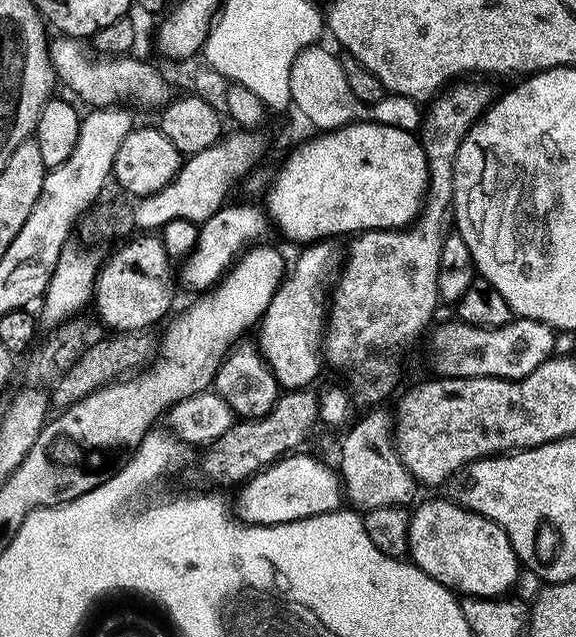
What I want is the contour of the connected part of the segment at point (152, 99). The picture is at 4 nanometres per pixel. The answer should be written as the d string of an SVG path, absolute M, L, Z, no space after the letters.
M67 36L53 37L48 43L48 51L59 85L69 86L88 108L124 104L127 98L133 102L133 107L160 108L169 101L169 84L164 81L163 73L148 62L139 62L133 56L101 56L89 49L81 39Z

